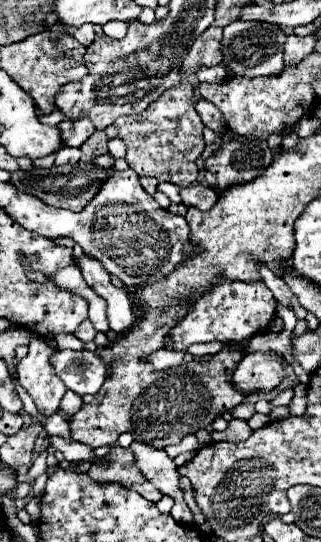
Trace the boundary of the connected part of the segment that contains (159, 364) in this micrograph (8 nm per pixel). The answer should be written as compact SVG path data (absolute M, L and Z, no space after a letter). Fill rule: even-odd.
M160 348L160 350L152 352L152 356L148 356L148 362L150 362L156 370L164 370L164 368L168 368L168 366L180 364L180 362L182 362L182 356L184 356L184 352L174 352L174 350Z

